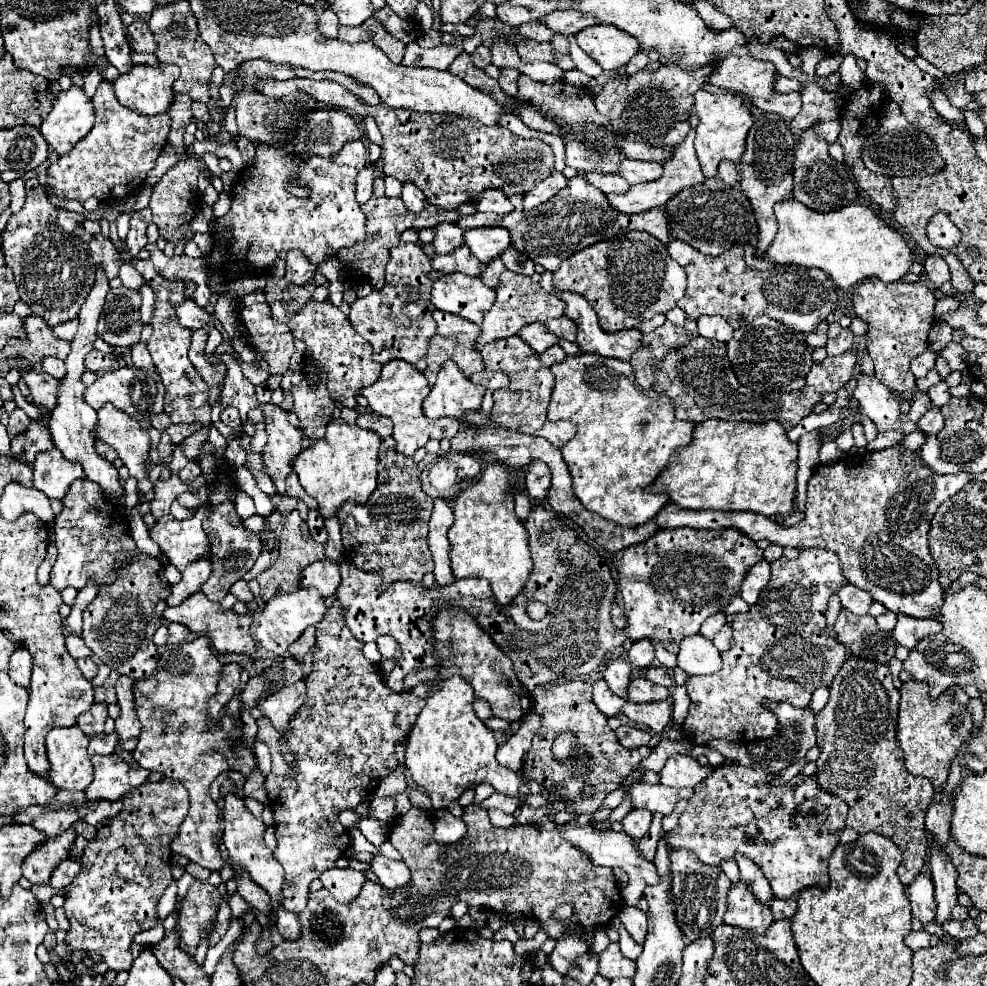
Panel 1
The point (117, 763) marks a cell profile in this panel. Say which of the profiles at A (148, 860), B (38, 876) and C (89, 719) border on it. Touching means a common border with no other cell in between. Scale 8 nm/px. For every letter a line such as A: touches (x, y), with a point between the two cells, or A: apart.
A: touches (133, 788)
B: apart
C: apart

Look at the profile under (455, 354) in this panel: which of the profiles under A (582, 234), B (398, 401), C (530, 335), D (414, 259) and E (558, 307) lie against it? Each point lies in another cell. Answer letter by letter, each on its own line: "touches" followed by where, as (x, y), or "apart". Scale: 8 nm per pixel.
A: apart
B: touches (427, 380)
C: apart
D: touches (434, 333)
E: touches (478, 339)

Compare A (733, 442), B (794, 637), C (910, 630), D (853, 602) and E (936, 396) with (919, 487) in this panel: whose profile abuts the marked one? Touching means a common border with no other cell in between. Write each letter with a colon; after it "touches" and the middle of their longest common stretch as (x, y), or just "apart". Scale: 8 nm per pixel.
A: touches (722, 509)
B: touches (836, 556)
C: touches (917, 618)
D: touches (862, 590)
E: apart

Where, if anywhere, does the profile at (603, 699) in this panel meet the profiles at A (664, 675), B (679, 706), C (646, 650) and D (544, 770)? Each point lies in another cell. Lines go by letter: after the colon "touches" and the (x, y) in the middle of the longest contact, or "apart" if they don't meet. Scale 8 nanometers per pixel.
A: apart
B: apart
C: apart
D: touches (596, 705)

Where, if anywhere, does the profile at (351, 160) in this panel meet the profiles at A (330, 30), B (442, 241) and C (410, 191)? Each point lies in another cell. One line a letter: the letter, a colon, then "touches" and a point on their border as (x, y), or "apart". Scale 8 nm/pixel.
A: apart
B: apart
C: apart

